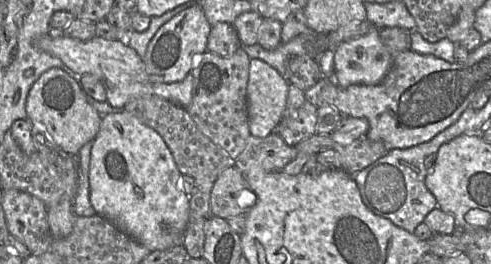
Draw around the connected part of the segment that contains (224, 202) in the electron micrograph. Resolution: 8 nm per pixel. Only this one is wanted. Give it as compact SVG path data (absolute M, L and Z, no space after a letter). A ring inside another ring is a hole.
M235 166L223 170L215 181L210 195L210 215L229 219L246 213L240 208L238 197L244 189L250 189L244 175Z

